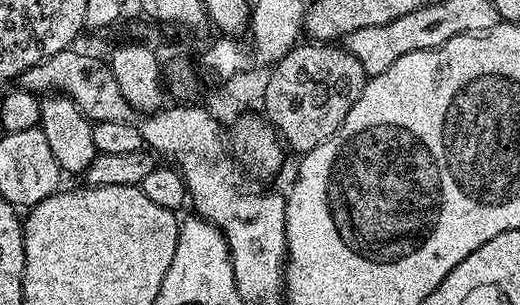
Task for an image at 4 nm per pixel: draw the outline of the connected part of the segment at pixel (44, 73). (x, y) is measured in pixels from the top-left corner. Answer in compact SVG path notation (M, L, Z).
M69 48L34 64L18 79L19 89L28 90L37 96L47 95L49 92L59 92L66 95L79 110L88 117L88 121L102 120L133 121L134 111L130 104L126 104L126 96L118 88L118 80L114 80L114 72L107 61L95 58L92 54L83 54L77 48Z

